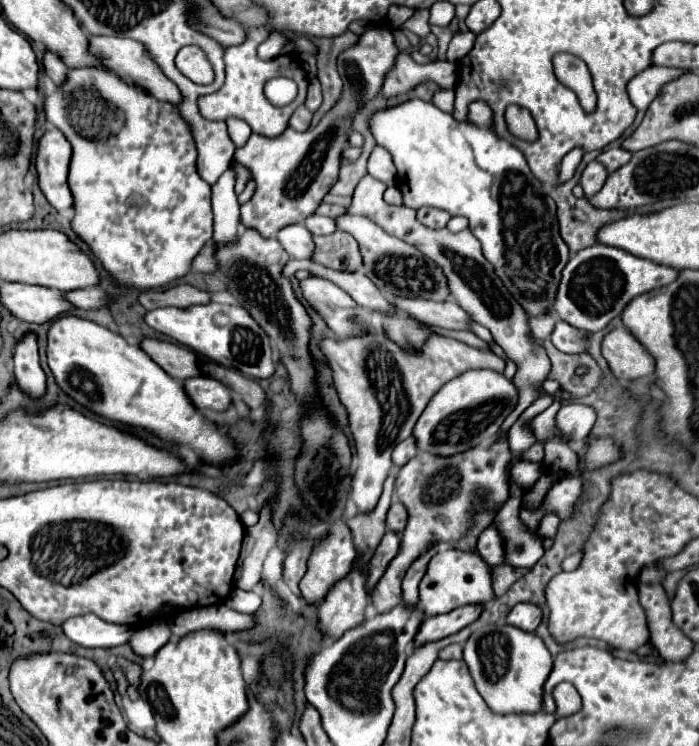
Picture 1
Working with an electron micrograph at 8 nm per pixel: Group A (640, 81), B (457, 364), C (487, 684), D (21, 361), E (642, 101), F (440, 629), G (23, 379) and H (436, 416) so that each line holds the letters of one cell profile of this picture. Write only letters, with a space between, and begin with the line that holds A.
A E
B
C
D G
F
H

